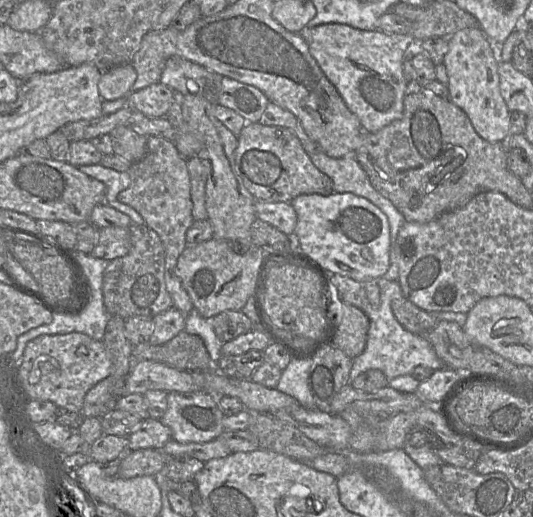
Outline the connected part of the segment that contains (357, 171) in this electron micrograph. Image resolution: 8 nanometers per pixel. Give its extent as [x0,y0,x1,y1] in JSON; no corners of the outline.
[310,150,406,281]

